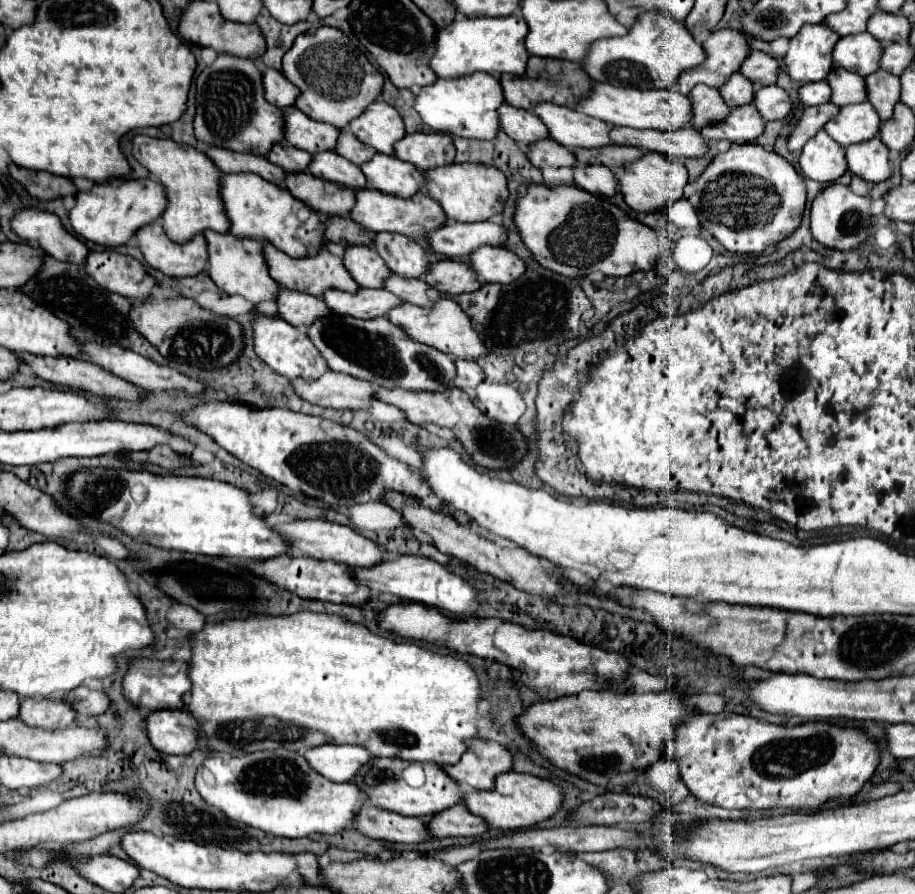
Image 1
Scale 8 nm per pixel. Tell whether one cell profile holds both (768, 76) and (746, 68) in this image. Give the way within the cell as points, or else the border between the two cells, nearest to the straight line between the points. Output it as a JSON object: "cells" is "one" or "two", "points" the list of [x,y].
{"cells":"one","points":[[758,73]]}

